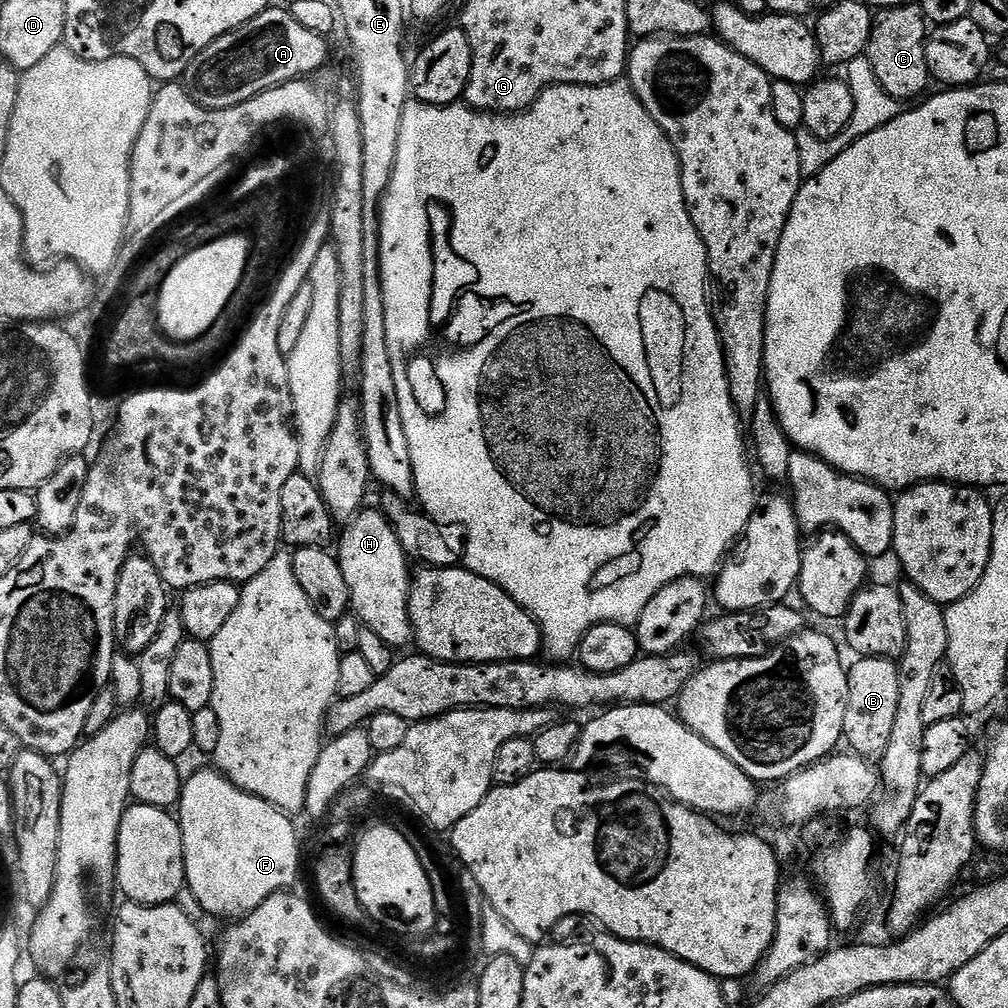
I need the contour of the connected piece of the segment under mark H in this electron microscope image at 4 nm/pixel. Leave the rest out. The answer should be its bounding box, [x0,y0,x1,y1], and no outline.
[338,506,414,650]

